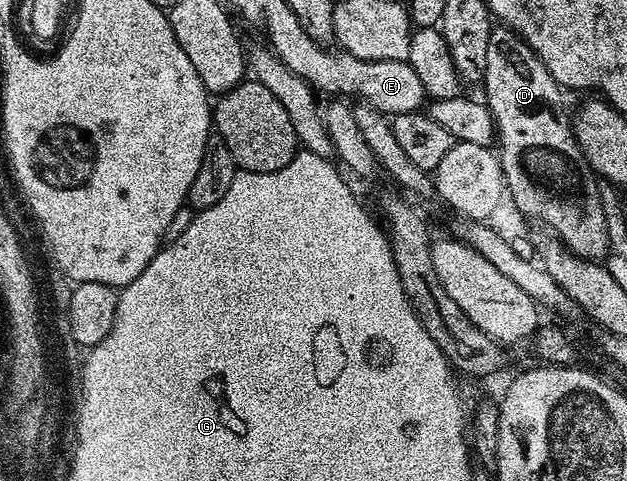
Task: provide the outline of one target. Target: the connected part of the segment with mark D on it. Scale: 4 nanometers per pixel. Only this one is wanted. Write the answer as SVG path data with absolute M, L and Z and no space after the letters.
M496 24L492 27L492 35L490 36L490 44L486 48L486 68L484 69L484 80L482 83L484 95L483 101L486 103L488 110L492 114L492 122L496 125L496 137L494 139L495 145L500 145L498 149L498 157L500 160L500 167L504 173L504 184L506 187L507 197L512 198L512 202L525 214L528 218L537 218L540 222L545 222L550 229L553 230L555 237L559 239L563 245L567 246L572 253L577 254L579 258L591 258L593 260L604 260L604 257L609 257L610 249L608 244L606 217L602 210L602 200L599 199L598 178L594 173L588 161L584 159L584 153L580 151L580 145L576 143L576 136L573 127L559 114L560 110L560 94L562 95L562 88L554 80L554 76L550 76L550 72L546 68L546 64L542 64L542 60L534 51L526 44L526 40L520 35L515 34L514 31L508 29L503 24Z

